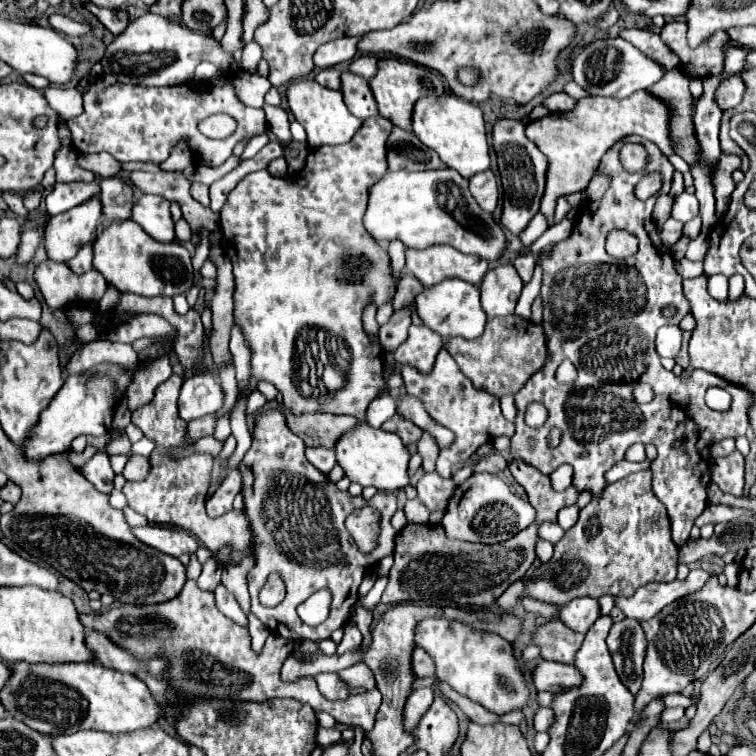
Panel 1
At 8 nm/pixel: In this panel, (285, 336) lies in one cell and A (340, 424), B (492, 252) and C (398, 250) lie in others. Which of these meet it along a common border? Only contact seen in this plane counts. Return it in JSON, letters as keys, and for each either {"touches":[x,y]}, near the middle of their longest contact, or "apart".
{"A":{"touches":[319,412]},"B":{"touches":[366,210]},"C":{"touches":[390,262]}}

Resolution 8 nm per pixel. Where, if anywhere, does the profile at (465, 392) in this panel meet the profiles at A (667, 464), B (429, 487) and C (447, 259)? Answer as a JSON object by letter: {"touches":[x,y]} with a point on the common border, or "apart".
{"A":{"touches":[514,430]},"B":{"touches":[441,475]},"C":"apart"}

